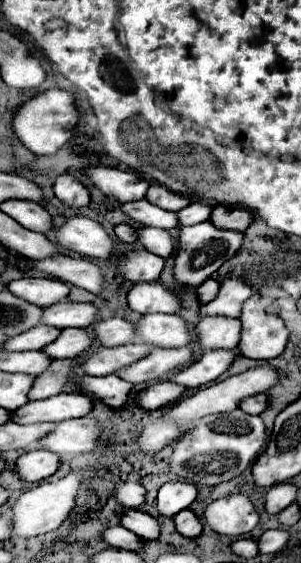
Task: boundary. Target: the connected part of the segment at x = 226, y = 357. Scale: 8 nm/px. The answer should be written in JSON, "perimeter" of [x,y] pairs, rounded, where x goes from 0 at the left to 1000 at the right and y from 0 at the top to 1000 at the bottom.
{"perimeter":[[[791,620],[777,623],[691,623],[678,627],[664,638],[651,638],[638,648],[611,652],[605,659],[591,659],[571,670],[571,680],[591,680],[618,691],[638,687],[671,687],[684,680],[718,677],[738,663],[757,659],[757,648],[771,648],[771,641],[791,634]]]}

